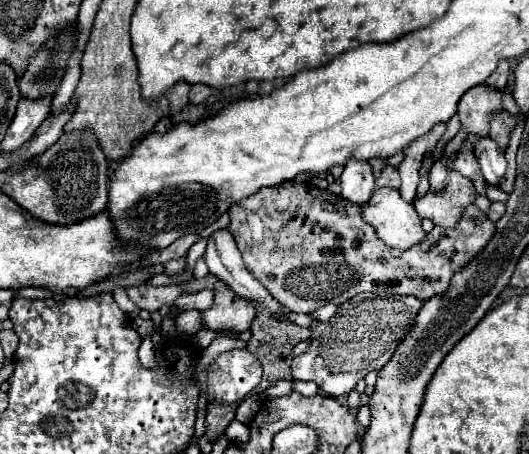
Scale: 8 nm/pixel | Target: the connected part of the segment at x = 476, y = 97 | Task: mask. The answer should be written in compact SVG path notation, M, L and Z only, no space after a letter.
M478 84L470 88L458 102L458 116L462 126L466 126L468 134L488 136L490 116L502 110L504 90L488 88L486 84Z

